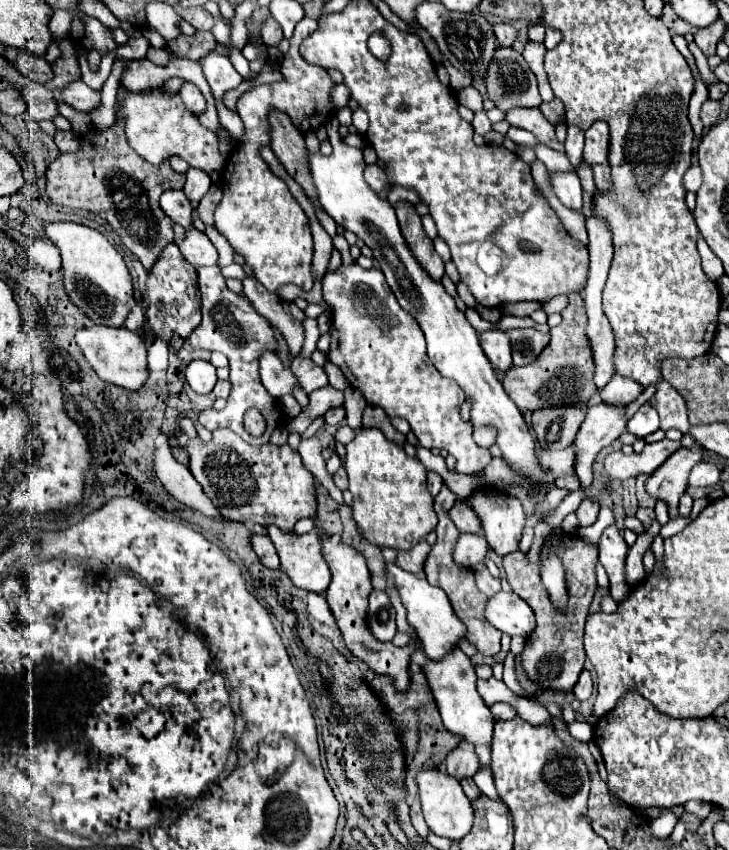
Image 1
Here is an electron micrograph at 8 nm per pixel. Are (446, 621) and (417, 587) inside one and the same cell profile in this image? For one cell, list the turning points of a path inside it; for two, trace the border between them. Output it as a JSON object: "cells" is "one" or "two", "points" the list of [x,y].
{"cells":"one","points":[[429,604]]}

